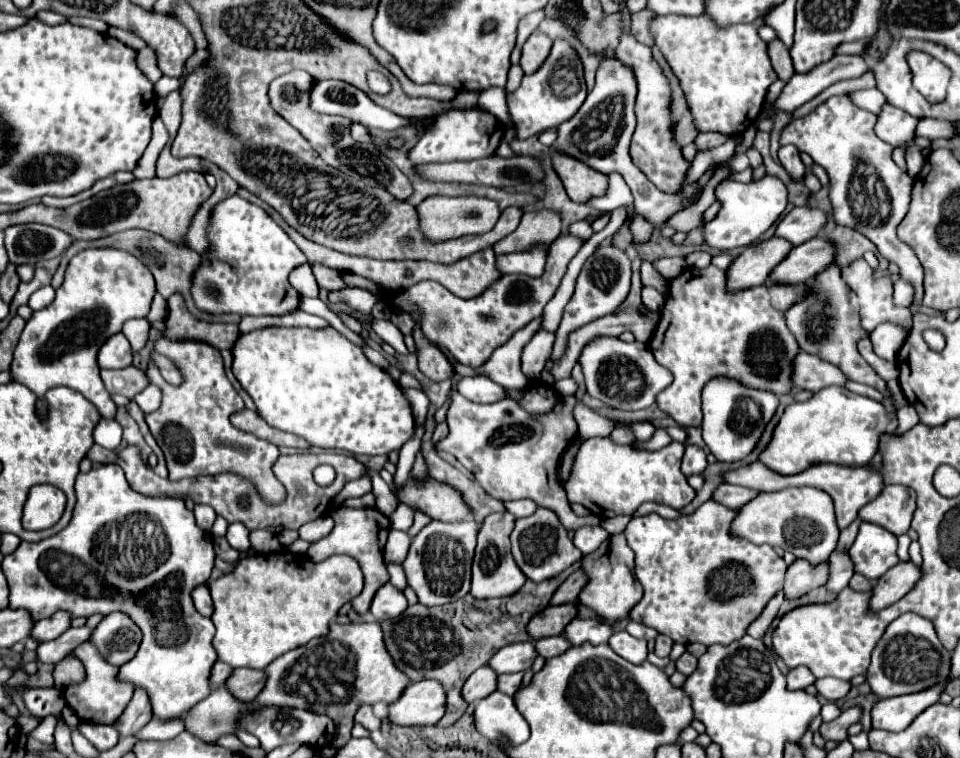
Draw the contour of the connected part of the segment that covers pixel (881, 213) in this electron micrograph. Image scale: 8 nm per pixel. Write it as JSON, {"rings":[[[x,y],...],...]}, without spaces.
{"rings":[[[832,96],[808,116],[790,122],[780,134],[780,146],[794,144],[800,152],[810,154],[816,164],[826,168],[836,222],[858,230],[876,244],[882,256],[896,262],[900,266],[900,276],[914,284],[918,302],[922,298],[922,264],[914,250],[896,234],[896,228],[910,206],[914,178],[896,166],[892,160],[892,148],[876,136],[876,120],[876,114],[858,108],[850,96]]]}

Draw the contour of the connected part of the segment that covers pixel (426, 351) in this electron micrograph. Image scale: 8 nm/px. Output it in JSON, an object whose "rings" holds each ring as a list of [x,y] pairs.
{"rings":[[[416,318],[414,340],[416,340],[416,348],[418,348],[418,366],[428,378],[432,378],[434,382],[440,382],[454,374],[454,370],[452,370],[450,362],[444,358],[444,354],[436,346],[432,346],[430,340],[420,332],[418,318]]]}

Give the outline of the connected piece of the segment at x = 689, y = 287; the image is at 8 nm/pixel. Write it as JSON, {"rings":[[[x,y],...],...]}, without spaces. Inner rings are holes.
{"rings":[[[708,266],[704,270],[692,270],[688,274],[688,268],[676,276],[668,284],[668,298],[660,312],[660,322],[652,334],[650,350],[654,358],[666,366],[674,374],[674,382],[660,392],[656,398],[660,410],[664,410],[668,416],[672,416],[680,426],[700,426],[702,424],[702,388],[712,378],[730,378],[740,382],[742,386],[774,392],[776,396],[790,394],[792,390],[792,362],[796,354],[800,352],[800,346],[794,338],[794,334],[786,326],[784,312],[778,312],[770,304],[768,286],[754,286],[746,290],[728,290],[726,288],[726,272]],[[758,366],[768,368],[768,376],[760,376],[756,372]]]}

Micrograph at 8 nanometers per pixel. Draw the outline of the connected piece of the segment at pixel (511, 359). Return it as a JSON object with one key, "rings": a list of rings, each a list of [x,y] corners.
{"rings":[[[542,316],[534,322],[528,322],[528,326],[516,330],[516,334],[506,344],[502,344],[498,350],[494,350],[488,362],[480,368],[468,368],[456,362],[458,374],[486,376],[504,388],[526,388],[532,380],[526,378],[520,370],[520,354],[526,342],[530,342],[530,338],[540,330],[540,326],[542,326]]]}

